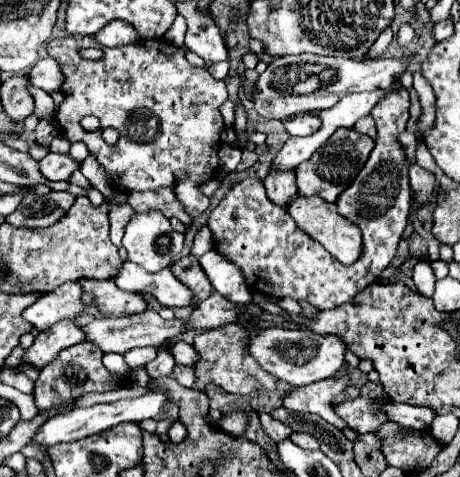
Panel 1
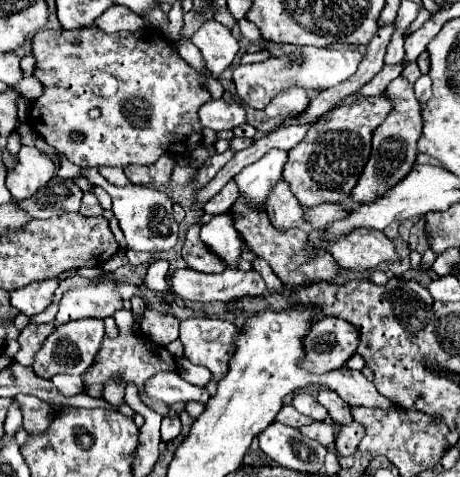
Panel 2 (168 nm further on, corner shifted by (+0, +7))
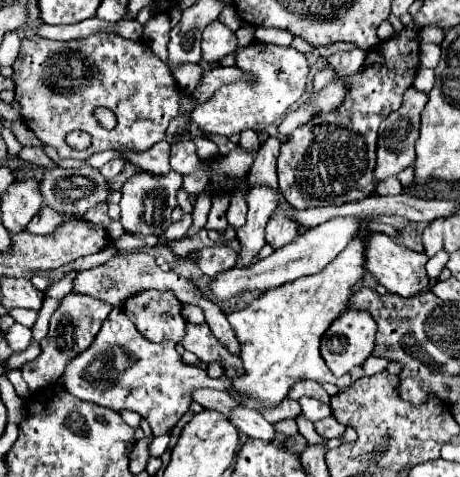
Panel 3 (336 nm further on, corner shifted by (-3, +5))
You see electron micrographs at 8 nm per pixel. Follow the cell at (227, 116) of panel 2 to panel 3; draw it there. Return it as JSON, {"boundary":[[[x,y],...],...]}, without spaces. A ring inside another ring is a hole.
{"boundary":[[[249,44],[245,50],[237,52],[237,68],[255,76],[255,84],[249,82],[233,82],[219,88],[205,104],[197,104],[195,112],[191,112],[191,120],[205,134],[221,134],[233,136],[249,128],[269,126],[277,122],[301,96],[305,94],[309,62],[305,56],[291,46],[271,46],[271,44]]]}

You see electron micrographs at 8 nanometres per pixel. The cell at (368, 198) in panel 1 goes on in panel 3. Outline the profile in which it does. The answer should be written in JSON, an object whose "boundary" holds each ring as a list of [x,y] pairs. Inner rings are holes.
{"boundary":[[[413,86],[405,92],[403,104],[399,110],[391,112],[379,126],[377,140],[377,166],[375,166],[375,184],[383,182],[389,176],[397,176],[401,170],[415,162],[415,142],[419,138],[419,116],[427,104],[427,94],[415,90]]]}

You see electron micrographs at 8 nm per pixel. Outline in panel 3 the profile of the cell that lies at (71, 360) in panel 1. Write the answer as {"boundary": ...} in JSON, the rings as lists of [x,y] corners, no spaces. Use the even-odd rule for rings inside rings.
{"boundary":[[[71,292],[63,298],[61,306],[51,316],[47,338],[41,340],[41,354],[33,362],[29,362],[21,368],[23,380],[29,384],[31,392],[43,390],[43,388],[57,382],[57,378],[65,372],[67,362],[77,358],[77,354],[81,354],[81,350],[87,350],[93,344],[93,338],[101,330],[101,322],[105,322],[105,318],[109,316],[109,310],[113,310],[109,304],[95,300],[95,298],[89,298],[89,296],[81,296],[81,294]]]}

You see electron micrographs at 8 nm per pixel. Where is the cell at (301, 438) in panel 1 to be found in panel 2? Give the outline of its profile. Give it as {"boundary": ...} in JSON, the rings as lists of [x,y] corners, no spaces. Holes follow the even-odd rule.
{"boundary":[[[312,422],[310,426],[300,428],[300,432],[302,432],[304,436],[310,436],[310,438],[318,440],[318,442],[324,444],[324,446],[330,446],[330,444],[334,444],[334,440],[336,440],[336,436],[334,436],[334,426],[328,424],[328,422]]]}

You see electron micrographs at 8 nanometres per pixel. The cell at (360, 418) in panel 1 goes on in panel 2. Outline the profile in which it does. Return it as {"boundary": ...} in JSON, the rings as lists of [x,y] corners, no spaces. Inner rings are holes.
{"boundary":[[[326,388],[320,390],[320,392],[318,392],[318,402],[328,410],[332,422],[344,426],[344,424],[349,424],[354,420],[354,418],[350,416],[348,404],[346,404],[336,392],[330,392],[330,390],[326,390]]]}

